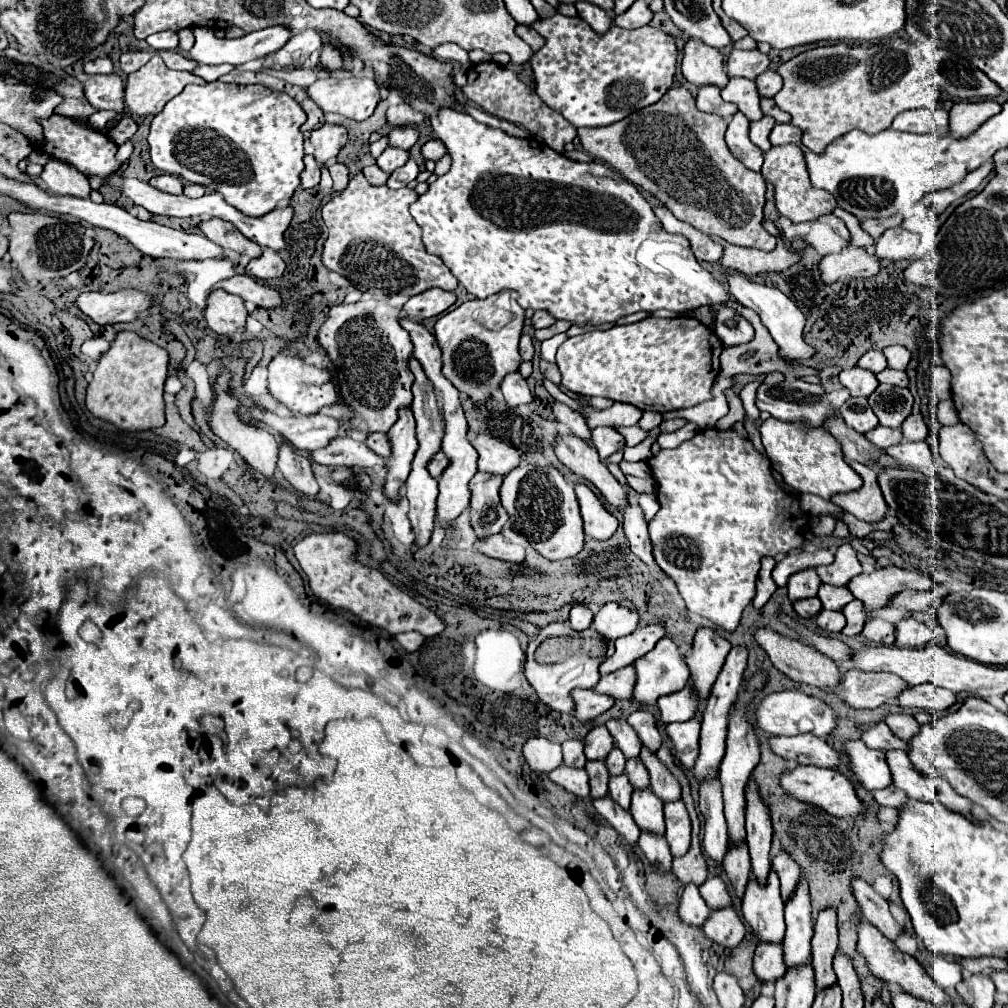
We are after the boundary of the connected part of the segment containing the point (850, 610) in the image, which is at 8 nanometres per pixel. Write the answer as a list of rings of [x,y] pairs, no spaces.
[[[852,600],[850,604],[846,604],[846,608],[842,608],[842,614],[846,616],[848,624],[846,628],[842,630],[842,634],[846,636],[854,636],[854,634],[860,634],[866,620],[868,620],[868,612],[866,612],[866,606],[862,604],[862,600]]]

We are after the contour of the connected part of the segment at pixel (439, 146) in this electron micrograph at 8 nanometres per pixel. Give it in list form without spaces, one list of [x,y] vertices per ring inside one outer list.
[[[428,140],[424,146],[422,146],[422,156],[424,160],[440,160],[440,156],[446,154],[446,146],[440,142],[440,140]]]

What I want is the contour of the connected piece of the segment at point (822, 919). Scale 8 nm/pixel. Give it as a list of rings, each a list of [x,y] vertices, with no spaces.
[[[834,908],[822,910],[816,916],[814,938],[812,938],[812,968],[816,990],[824,990],[836,984],[836,974],[832,970],[832,958],[838,948],[836,912]]]

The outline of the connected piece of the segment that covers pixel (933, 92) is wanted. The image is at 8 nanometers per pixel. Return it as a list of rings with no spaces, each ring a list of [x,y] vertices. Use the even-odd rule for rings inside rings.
[[[900,36],[866,44],[840,42],[812,48],[778,66],[784,86],[774,100],[790,114],[790,123],[802,130],[802,146],[820,154],[832,140],[854,128],[876,134],[890,128],[898,112],[912,108],[936,110],[942,89],[936,82],[938,64],[946,58],[948,50],[934,49],[934,52],[920,52],[914,42]]]

